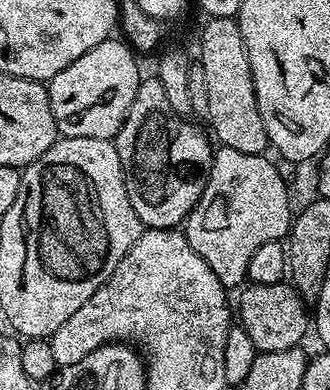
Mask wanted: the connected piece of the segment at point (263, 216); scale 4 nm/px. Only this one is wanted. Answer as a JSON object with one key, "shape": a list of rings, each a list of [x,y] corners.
{"shape":[[[221,146],[213,155],[211,172],[207,184],[203,188],[203,196],[195,204],[195,208],[183,223],[185,238],[207,260],[211,272],[219,276],[219,280],[227,288],[240,287],[248,279],[251,256],[255,256],[258,248],[268,242],[281,242],[293,225],[295,206],[289,203],[290,183],[284,182],[272,157],[265,154],[248,154],[235,152],[235,148]]]}

